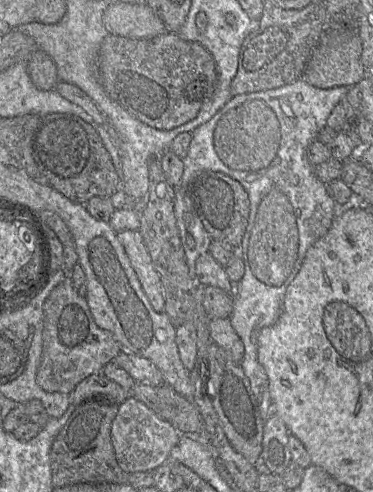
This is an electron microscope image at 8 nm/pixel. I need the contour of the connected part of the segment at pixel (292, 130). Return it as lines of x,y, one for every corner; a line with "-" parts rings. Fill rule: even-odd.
298,79
279,88
233,96
209,121
192,132
188,153
182,159
183,176
179,187
174,187
174,215
192,278
195,278
197,258
208,252
212,239
198,217
194,217
188,226
184,223
186,206
183,197
189,181
197,172
220,172
238,181
248,193
249,221
242,244
236,250
244,262
245,273
241,281
234,284
234,302
229,320
244,344
245,353
241,367
249,379
253,394
258,397
259,410
264,421
274,413
274,404
269,393
267,374
257,358
258,337
263,328
273,325
278,320
286,289
300,270
307,250
327,234
337,216
338,205
329,195
327,185
316,176
314,167
307,158
307,148
315,140
318,132
326,126
328,116
334,107
342,102
349,89
350,87
346,86
318,89

